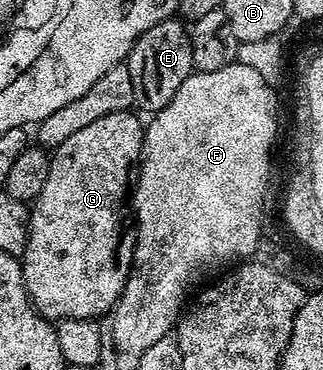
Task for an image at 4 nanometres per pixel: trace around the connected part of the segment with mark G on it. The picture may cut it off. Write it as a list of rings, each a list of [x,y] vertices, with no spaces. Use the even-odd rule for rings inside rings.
[[[133,110],[107,114],[52,149],[47,182],[29,209],[29,237],[25,255],[20,257],[25,293],[34,308],[50,322],[67,318],[97,320],[104,312],[105,315],[112,313],[129,280],[129,269],[133,266],[135,224],[127,197],[145,141],[143,120],[136,114]]]

